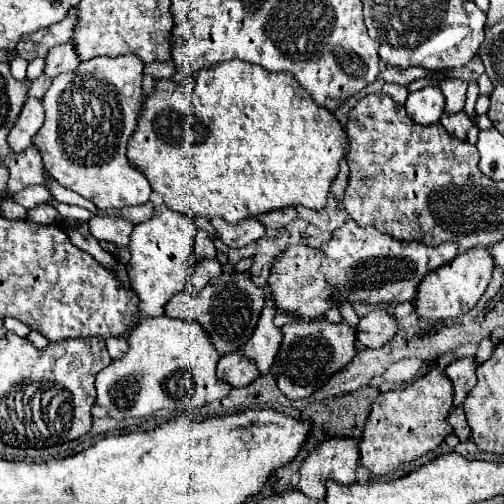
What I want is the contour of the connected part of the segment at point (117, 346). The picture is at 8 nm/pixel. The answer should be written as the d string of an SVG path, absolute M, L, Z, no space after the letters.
M109 338L107 340L107 352L109 352L111 360L123 358L127 354L127 348L129 348L127 340L121 340L121 338Z

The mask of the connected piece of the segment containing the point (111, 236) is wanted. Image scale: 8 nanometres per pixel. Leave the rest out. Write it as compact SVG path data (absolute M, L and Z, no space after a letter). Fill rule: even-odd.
M93 216L89 220L89 232L97 240L109 240L109 242L123 244L123 240L127 240L127 234L131 232L131 224L125 218Z

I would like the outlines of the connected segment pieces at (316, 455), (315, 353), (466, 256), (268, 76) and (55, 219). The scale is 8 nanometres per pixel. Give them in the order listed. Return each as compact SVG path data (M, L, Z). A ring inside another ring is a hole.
M325 438L303 460L297 486L309 498L323 498L329 478L339 484L351 484L355 482L357 466L359 450L353 438Z
M325 316L323 320L299 322L299 324L285 324L283 330L283 344L279 354L275 356L273 374L277 378L279 390L289 400L301 400L311 396L317 388L321 388L335 372L345 368L351 358L357 354L355 344L355 328L349 322L333 324Z
M471 248L467 252L457 254L449 264L429 272L425 280L419 284L415 300L417 314L427 320L443 320L467 314L477 304L481 294L487 290L493 270L495 270L495 258L489 254L489 248Z
M229 60L229 62L219 62L211 68L203 68L195 74L195 84L187 84L187 82L173 82L173 80L155 80L153 92L145 96L143 100L143 110L139 112L139 124L135 134L129 140L129 150L127 150L127 158L129 162L143 174L147 174L147 180L153 188L153 192L161 194L161 198L165 200L165 206L183 214L197 214L197 216L205 216L205 218L223 218L229 224L237 224L239 220L245 218L253 218L259 216L263 212L271 212L271 210L279 210L279 208L287 208L287 206L307 206L307 208L323 208L329 196L329 186L335 180L337 172L339 172L339 160L345 154L345 144L347 144L347 136L339 124L339 120L333 116L333 112L329 112L327 108L321 108L319 104L315 104L315 100L311 100L309 92L305 92L297 80L289 74L289 72L265 72L261 66L257 64L249 64L249 62L241 62L241 60Z
M39 204L39 208L31 208L27 210L27 218L39 224L59 224L63 218L59 216L59 212L55 208L51 208L51 204Z

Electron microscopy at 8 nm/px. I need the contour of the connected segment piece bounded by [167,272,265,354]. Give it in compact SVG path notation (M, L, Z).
M231 272L209 282L199 292L177 292L167 302L167 316L199 322L211 336L211 342L215 344L219 354L229 354L243 348L243 344L247 344L247 340L251 338L251 332L255 330L255 324L259 320L263 306L265 306L263 288L253 284L247 272L241 272L241 274Z

